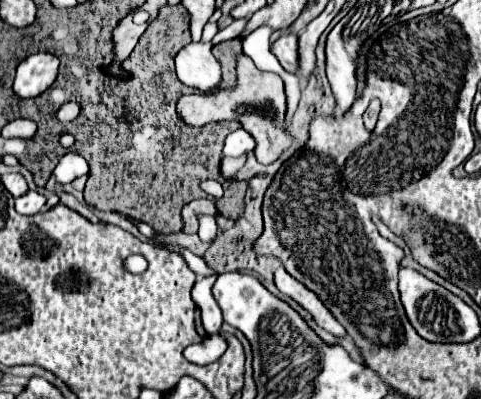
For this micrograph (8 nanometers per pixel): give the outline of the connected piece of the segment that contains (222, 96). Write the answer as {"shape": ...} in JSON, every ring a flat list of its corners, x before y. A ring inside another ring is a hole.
{"shape":[[237,55,237,77,239,87,233,91,215,91,201,95,183,95,177,103,179,117,193,127,201,127,213,121,237,119,241,127,255,139,255,157,259,163,273,163,281,151,291,143,291,137,285,131,285,91,279,75,259,71,247,55]]}

